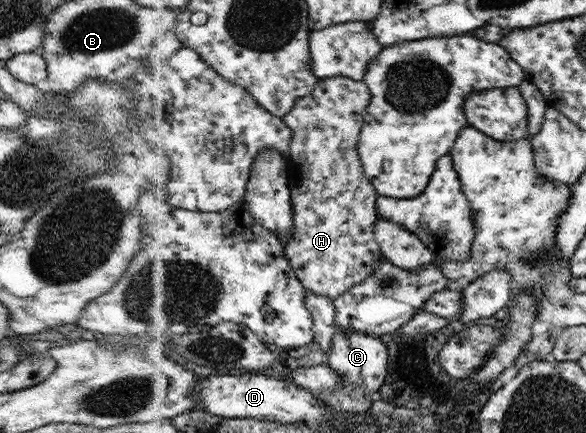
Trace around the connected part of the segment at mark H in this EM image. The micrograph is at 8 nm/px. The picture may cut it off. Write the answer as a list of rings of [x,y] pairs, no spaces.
[[[350,77],[321,79],[316,91],[298,100],[296,108],[284,118],[293,127],[293,155],[289,160],[290,184],[296,208],[294,239],[286,245],[287,256],[292,260],[306,288],[337,300],[350,289],[362,284],[378,268],[383,250],[377,239],[378,197],[380,192],[365,171],[360,144],[365,131],[366,114],[374,94],[366,80]]]

